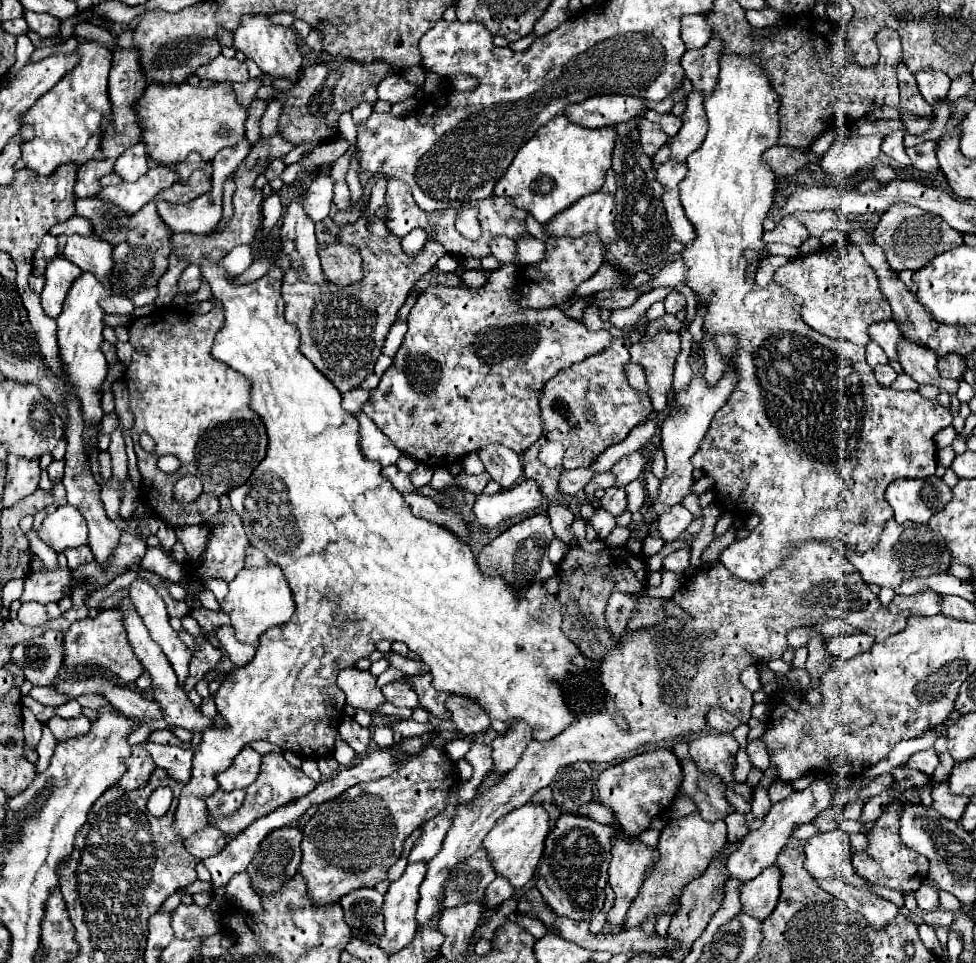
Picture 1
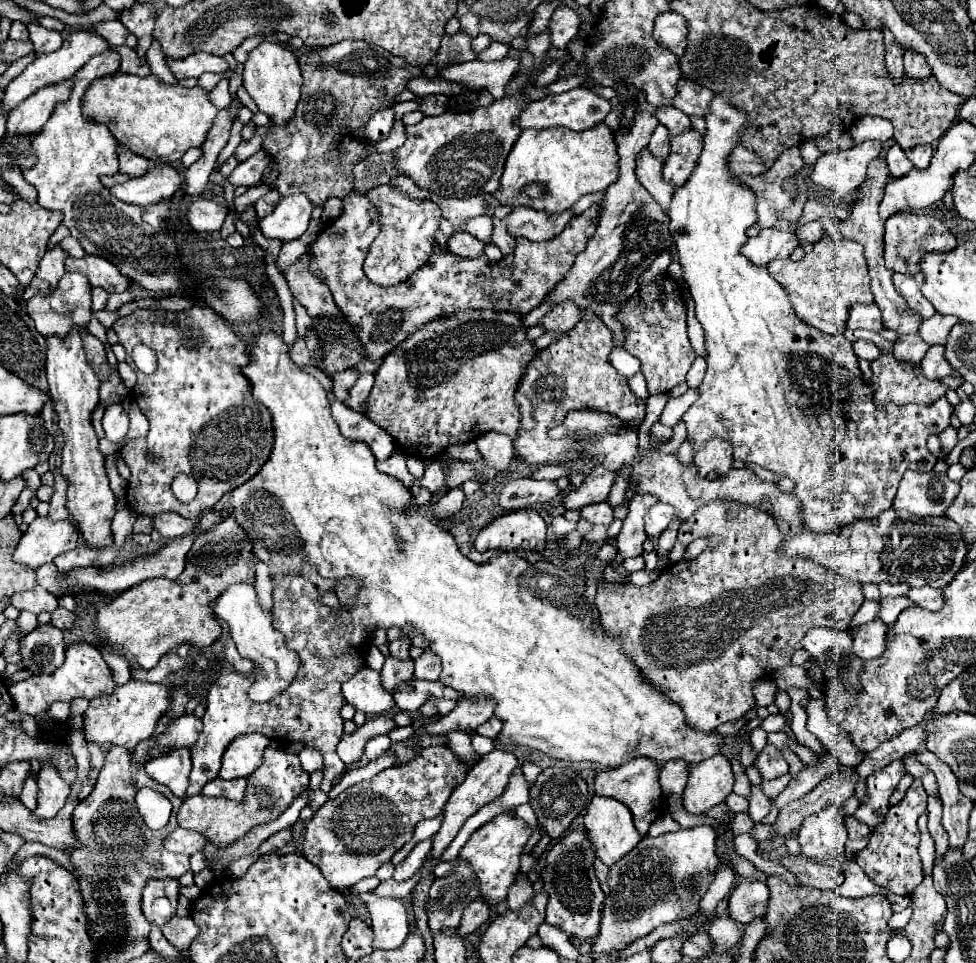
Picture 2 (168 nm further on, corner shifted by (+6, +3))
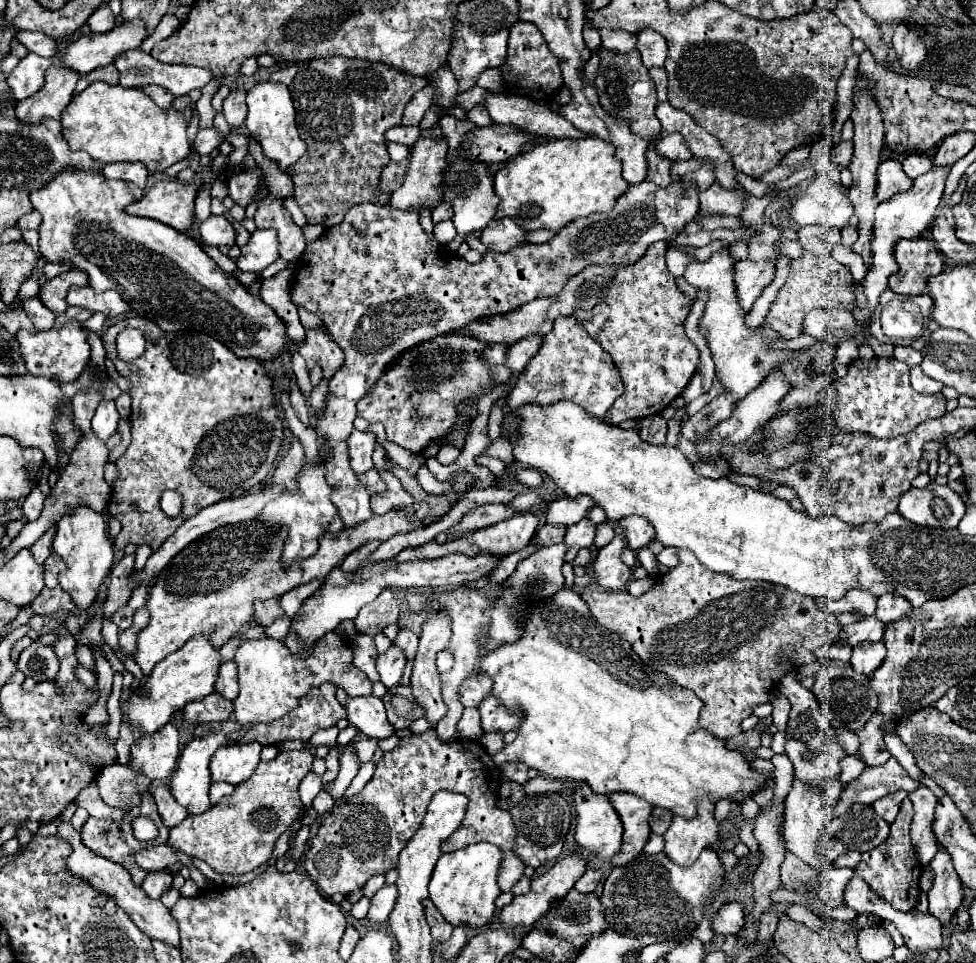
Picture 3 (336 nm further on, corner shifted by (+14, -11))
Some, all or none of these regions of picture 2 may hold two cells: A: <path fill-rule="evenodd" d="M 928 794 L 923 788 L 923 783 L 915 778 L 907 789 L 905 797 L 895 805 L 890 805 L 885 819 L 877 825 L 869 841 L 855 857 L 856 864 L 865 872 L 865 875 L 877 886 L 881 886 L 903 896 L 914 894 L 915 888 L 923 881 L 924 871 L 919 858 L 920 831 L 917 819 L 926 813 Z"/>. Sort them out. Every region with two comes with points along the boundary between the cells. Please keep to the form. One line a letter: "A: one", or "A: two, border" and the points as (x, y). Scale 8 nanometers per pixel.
A: one

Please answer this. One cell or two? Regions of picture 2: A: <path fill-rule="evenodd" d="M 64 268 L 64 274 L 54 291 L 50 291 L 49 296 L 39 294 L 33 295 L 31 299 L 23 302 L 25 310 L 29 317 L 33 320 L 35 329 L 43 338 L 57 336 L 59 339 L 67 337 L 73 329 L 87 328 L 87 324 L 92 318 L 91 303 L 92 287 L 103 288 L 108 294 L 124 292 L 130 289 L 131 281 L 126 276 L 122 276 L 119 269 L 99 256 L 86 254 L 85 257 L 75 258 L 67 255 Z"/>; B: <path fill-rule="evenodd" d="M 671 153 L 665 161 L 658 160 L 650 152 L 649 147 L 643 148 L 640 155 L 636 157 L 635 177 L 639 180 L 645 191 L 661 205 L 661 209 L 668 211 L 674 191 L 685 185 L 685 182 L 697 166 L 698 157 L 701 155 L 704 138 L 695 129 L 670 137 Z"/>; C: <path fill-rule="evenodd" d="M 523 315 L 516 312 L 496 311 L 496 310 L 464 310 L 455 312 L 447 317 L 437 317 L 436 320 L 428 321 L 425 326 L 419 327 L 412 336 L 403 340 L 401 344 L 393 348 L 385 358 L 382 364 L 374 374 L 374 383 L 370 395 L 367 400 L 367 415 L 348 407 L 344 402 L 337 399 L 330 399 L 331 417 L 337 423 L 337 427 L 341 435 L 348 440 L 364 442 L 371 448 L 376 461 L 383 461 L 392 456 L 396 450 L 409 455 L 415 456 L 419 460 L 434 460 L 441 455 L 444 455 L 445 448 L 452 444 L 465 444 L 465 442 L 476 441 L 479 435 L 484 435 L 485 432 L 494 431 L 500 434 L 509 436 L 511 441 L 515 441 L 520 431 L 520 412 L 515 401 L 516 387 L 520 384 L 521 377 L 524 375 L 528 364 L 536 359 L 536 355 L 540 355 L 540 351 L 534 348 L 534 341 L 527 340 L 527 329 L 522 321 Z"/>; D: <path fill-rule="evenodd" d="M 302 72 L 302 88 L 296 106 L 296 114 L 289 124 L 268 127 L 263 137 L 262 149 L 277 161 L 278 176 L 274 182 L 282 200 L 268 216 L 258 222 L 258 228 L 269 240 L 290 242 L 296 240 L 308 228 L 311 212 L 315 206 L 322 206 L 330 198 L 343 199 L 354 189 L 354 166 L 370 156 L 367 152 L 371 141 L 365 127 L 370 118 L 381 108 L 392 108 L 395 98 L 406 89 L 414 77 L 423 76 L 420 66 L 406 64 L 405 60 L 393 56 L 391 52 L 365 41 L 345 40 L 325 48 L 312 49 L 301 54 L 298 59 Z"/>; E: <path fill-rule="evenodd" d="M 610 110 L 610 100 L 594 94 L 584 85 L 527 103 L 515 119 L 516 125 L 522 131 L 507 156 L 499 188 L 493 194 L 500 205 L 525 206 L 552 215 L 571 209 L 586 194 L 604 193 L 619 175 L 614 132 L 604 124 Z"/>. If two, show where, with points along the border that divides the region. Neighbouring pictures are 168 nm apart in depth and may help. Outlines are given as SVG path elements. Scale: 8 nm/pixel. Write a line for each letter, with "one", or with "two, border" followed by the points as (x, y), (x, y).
A: two, border (66, 272), (79, 271), (92, 286)
B: two, border (664, 161), (661, 174), (674, 190)
C: two, border (366, 417), (382, 427), (392, 437), (397, 448)
D: two, border (282, 197), (284, 195), (301, 193), (307, 197), (313, 207)
E: two, border (603, 122), (601, 121), (580, 131), (562, 126), (543, 129), (528, 128), (522, 131)

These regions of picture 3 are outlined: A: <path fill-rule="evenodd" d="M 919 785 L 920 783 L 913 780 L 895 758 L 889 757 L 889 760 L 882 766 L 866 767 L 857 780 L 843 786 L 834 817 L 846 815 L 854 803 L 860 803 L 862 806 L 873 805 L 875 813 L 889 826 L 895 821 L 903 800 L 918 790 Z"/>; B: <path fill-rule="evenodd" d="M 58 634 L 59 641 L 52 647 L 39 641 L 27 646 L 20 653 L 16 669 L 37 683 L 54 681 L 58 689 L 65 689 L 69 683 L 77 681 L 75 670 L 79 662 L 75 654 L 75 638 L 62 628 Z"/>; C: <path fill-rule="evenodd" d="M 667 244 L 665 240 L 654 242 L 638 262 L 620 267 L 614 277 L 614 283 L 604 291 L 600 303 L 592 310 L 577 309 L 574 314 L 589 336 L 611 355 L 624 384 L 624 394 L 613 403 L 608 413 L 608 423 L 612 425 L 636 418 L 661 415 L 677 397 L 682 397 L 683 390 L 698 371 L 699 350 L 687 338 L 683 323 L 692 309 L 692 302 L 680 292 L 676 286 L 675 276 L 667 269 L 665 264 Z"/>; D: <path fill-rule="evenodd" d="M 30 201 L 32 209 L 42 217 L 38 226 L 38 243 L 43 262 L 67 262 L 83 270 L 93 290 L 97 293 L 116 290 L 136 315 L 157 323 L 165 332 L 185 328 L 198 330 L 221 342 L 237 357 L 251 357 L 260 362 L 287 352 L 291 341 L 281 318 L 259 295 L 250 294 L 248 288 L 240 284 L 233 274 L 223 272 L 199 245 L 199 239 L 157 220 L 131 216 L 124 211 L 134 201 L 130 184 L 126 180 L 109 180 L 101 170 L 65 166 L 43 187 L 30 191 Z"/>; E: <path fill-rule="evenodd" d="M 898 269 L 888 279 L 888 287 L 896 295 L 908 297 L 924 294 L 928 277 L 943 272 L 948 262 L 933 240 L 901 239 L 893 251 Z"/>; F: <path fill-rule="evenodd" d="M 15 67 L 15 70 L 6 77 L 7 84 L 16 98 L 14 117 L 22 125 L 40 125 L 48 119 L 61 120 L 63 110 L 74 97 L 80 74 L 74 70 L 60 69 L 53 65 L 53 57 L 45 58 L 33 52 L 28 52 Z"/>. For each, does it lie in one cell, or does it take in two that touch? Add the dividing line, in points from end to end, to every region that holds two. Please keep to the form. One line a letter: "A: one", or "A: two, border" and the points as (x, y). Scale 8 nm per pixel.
A: two, border (908, 796), (902, 789), (898, 789), (894, 792), (886, 793), (872, 804)
B: two, border (52, 647), (59, 663), (54, 680)
C: one
D: one
E: one
F: two, border (53, 66), (45, 72), (44, 82), (39, 89), (31, 95), (16, 101)

